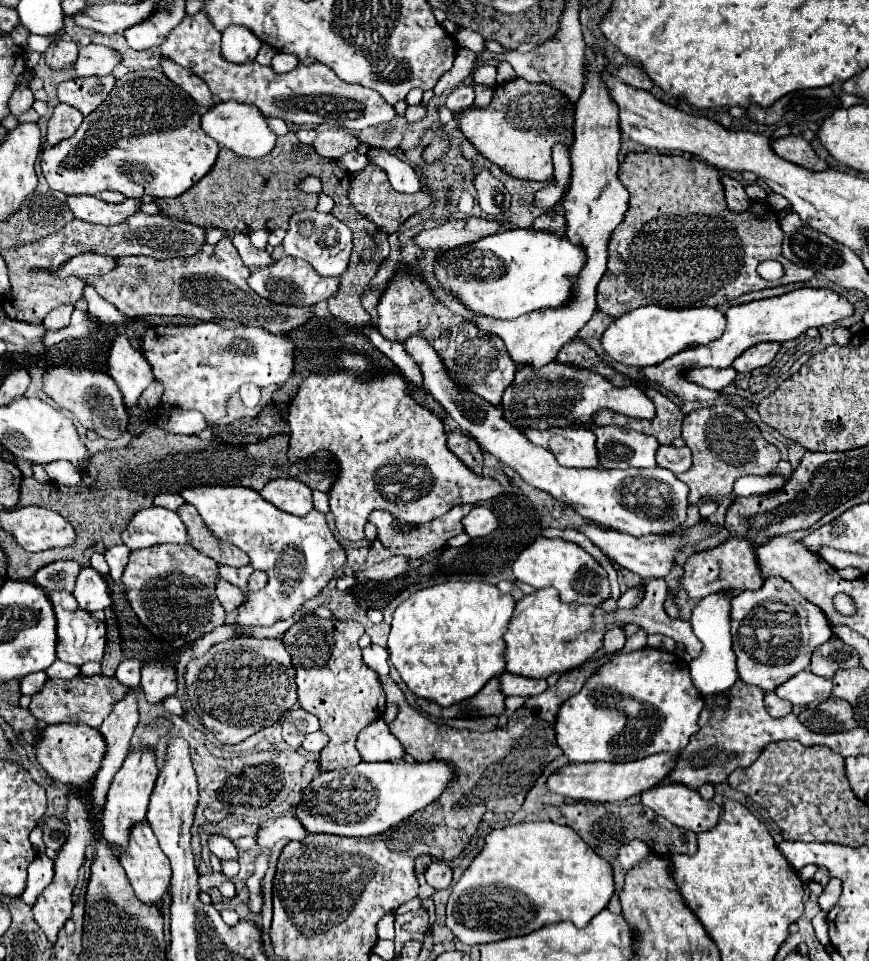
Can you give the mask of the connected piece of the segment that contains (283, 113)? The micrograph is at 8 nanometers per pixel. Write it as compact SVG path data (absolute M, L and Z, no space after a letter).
M197 12L195 16L187 16L175 32L159 46L159 54L169 60L189 68L195 76L199 76L211 90L211 94L221 100L237 100L255 104L269 118L283 118L293 124L331 124L343 126L349 130L363 130L369 126L381 126L395 118L395 108L389 106L379 94L371 88L363 88L357 84L347 84L339 80L329 66L315 64L303 66L299 64L293 72L277 74L271 66L261 66L259 62L233 64L221 56L221 32L207 20L205 12Z

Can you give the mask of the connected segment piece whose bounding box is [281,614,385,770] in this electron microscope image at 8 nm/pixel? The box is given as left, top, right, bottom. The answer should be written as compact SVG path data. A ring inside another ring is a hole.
M307 614L281 638L297 670L299 706L315 714L321 720L321 730L329 736L329 744L321 750L319 758L323 770L349 768L363 762L355 748L357 734L385 712L385 692L379 676L361 660L357 642L363 634L363 624L355 620L327 620L317 614Z

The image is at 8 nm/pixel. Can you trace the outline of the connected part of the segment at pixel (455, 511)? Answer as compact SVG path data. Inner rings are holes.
M463 504L463 506L455 506L451 508L447 514L427 522L427 524L417 524L415 528L411 528L409 532L401 532L399 530L399 522L397 518L391 514L391 512L385 512L385 510L373 510L371 516L369 516L369 522L377 528L377 540L389 548L393 554L405 554L405 556L413 556L413 558L423 558L435 550L439 550L443 544L447 544L449 538L453 536L459 536L463 534L463 518L469 514L469 510L473 508L473 504Z

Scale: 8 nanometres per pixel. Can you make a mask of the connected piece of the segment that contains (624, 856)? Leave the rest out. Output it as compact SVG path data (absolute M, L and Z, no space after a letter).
M633 840L631 844L625 844L625 846L619 850L621 868L623 868L625 872L629 872L633 866L645 862L649 854L651 854L651 850L647 848L647 844L643 844L641 840Z

